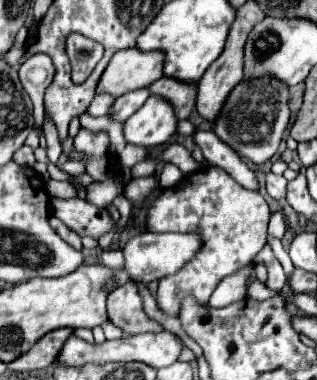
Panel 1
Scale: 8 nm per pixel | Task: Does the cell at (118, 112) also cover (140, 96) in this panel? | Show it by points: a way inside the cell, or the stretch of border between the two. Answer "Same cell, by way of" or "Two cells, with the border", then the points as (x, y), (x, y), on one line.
Same cell, by way of (127, 105)

